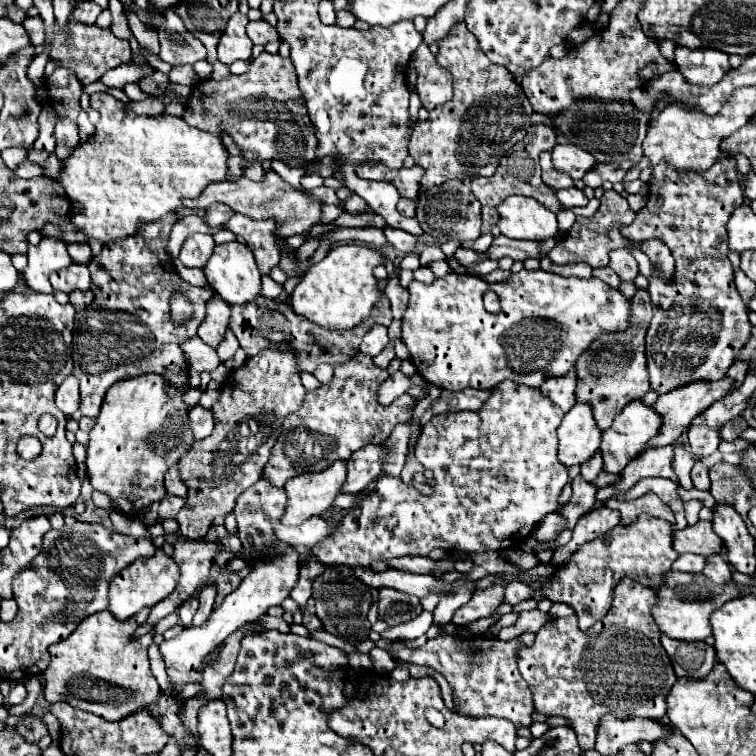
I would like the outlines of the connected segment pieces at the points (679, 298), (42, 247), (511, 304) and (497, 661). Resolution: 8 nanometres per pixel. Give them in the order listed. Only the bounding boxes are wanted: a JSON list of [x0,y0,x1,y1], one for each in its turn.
[[621,156,751,394],[23,238,73,294],[401,270,631,392],[391,630,535,726]]

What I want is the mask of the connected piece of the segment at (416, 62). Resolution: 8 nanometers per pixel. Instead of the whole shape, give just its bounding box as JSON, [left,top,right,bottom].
[409,42,451,110]

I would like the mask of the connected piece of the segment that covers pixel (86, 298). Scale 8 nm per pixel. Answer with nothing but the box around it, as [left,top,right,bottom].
[69,290,93,312]

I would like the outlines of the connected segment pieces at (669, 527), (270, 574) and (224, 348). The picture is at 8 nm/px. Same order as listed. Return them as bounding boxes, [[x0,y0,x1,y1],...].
[[541,516,679,628],[159,478,299,690],[215,328,239,362]]

